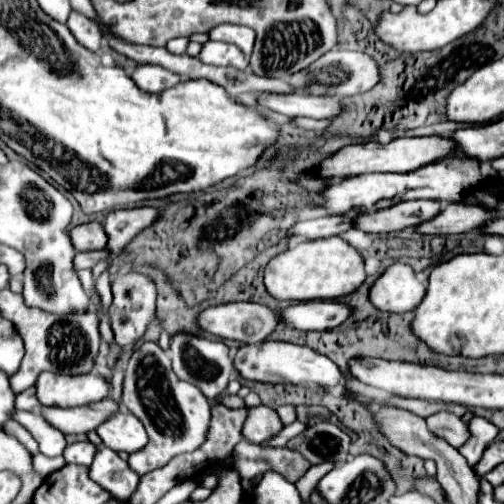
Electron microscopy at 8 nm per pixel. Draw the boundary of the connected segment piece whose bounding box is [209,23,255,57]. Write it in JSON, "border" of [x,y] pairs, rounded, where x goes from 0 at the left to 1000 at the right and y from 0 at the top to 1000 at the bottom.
{"border":[[[431,50],[419,65],[415,77],[423,81],[446,81],[446,85],[462,85],[470,89],[490,113],[502,101],[502,81],[506,81],[506,62],[486,54],[486,50]]]}

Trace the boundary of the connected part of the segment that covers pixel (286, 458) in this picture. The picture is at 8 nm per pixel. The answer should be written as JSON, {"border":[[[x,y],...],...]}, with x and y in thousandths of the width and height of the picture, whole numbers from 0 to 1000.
{"border":[[[482,871],[462,891],[462,899],[466,899],[466,935],[486,950],[526,942],[530,935],[550,935],[569,954],[585,958],[617,927],[617,919],[609,911],[601,911],[601,903],[581,891],[522,887],[522,883],[494,879],[490,871]]]}

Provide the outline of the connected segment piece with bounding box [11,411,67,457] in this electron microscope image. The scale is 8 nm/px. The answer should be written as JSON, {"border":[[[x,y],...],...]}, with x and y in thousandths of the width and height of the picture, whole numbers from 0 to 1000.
{"border":[[[30,815],[22,823],[34,839],[42,839],[46,847],[54,847],[62,855],[62,863],[73,871],[77,879],[77,895],[93,907],[109,907],[121,903],[125,891],[133,887],[129,879],[129,863],[121,855],[113,855],[109,847],[97,847],[97,839],[89,839],[73,819],[58,819],[58,815]]]}

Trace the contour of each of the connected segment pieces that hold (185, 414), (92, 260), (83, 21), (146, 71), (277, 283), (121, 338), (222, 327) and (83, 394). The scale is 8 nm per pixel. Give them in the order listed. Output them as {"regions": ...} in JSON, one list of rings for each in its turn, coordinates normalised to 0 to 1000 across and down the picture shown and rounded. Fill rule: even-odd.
{"regions":[[[[288,677],[264,696],[244,760],[244,804],[284,839],[296,867],[280,895],[256,903],[256,927],[264,927],[272,942],[323,927],[359,899],[395,891],[411,871],[419,835],[415,792],[387,764],[355,756],[351,744],[343,744],[339,712],[312,681]]],[[[169,498],[169,502],[149,502],[145,526],[149,534],[181,534],[196,514],[212,514],[212,498]]],[[[141,26],[137,42],[133,42],[137,62],[145,62],[145,73],[173,93],[177,101],[196,101],[200,93],[200,62],[192,58],[192,50],[185,42],[177,42],[173,34],[157,30],[157,26]]],[[[272,129],[260,145],[260,157],[268,169],[292,185],[315,185],[323,177],[335,177],[359,161],[351,145],[339,145],[315,129]]],[[[653,470],[593,482],[542,510],[526,534],[526,569],[550,593],[657,597],[708,577],[724,550],[720,510],[681,470]]],[[[248,542],[236,546],[224,562],[224,601],[216,609],[216,633],[220,633],[220,653],[228,661],[228,681],[248,692],[256,685],[268,685],[292,657],[296,641],[304,637],[308,625],[308,565],[292,546],[280,542]]],[[[442,601],[403,613],[391,645],[431,673],[518,681],[550,649],[550,617],[514,601]]],[[[85,736],[73,748],[73,792],[81,804],[153,808],[204,796],[216,784],[216,756],[188,740],[165,744],[121,744]]]]}

